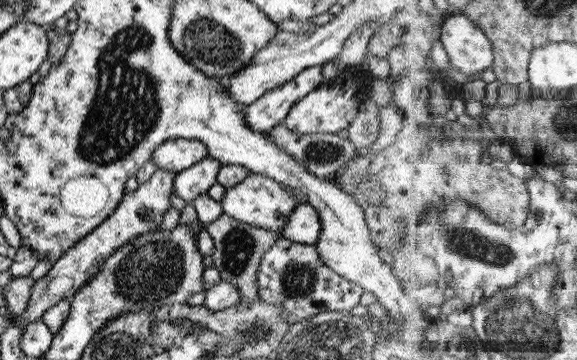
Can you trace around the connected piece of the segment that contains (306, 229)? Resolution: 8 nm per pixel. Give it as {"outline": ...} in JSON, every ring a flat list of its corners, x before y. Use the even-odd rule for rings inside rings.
{"outline":[[296,203,289,212,287,221,280,231,280,236,295,243,314,244,320,230,318,213,309,203]]}

